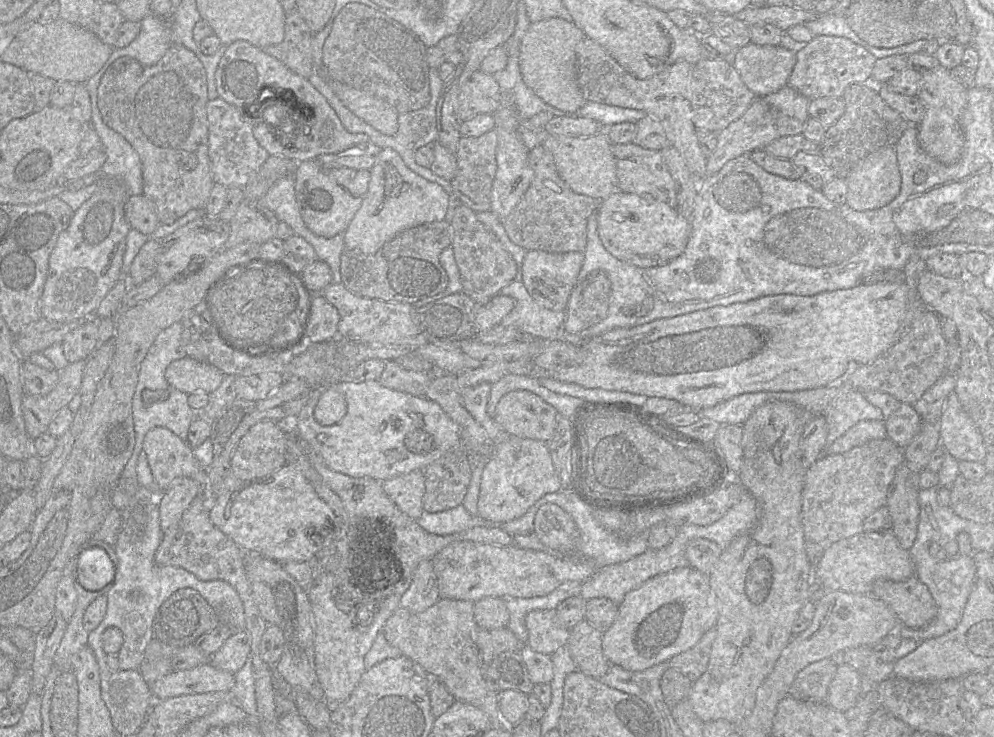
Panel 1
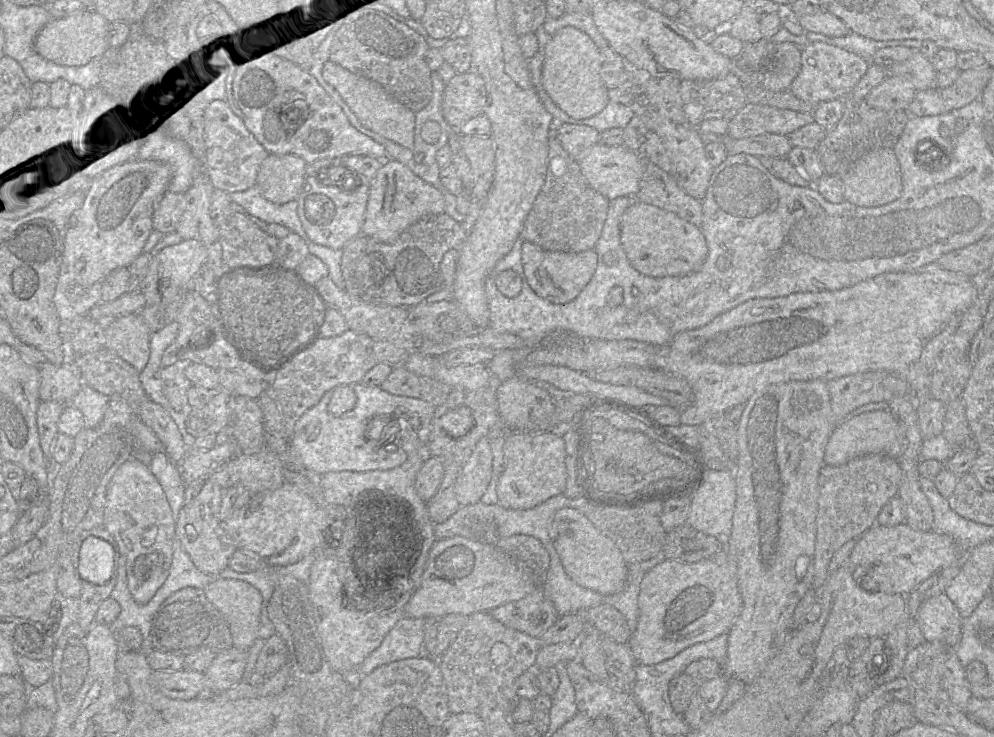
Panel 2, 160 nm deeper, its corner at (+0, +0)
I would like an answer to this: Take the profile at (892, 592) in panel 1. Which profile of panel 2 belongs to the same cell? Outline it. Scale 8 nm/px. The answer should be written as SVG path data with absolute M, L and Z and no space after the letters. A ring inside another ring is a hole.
M944 593L924 601L913 622L919 626L926 642L941 642L955 648L961 641L963 619Z

